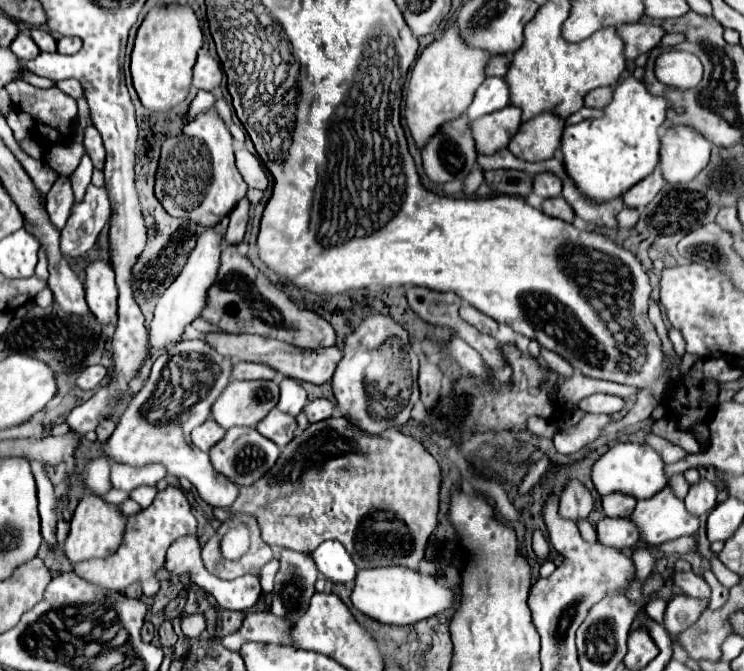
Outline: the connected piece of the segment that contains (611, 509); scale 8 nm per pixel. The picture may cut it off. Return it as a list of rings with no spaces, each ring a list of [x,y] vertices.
[[[607,494],[601,498],[601,502],[605,514],[611,518],[629,518],[637,504],[637,500],[627,494]]]

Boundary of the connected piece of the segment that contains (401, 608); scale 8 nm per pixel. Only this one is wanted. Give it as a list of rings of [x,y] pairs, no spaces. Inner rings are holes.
[[[389,566],[389,568],[371,568],[359,570],[355,578],[355,592],[351,592],[351,602],[365,616],[383,622],[383,624],[415,624],[423,618],[435,616],[445,608],[453,606],[453,592],[443,586],[437,578],[421,574],[419,570]]]

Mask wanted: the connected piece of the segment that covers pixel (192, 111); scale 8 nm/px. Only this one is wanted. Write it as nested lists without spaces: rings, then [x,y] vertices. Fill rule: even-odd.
[[[199,90],[197,96],[195,96],[195,100],[191,102],[187,114],[185,114],[185,122],[191,122],[197,114],[213,108],[213,104],[215,104],[215,96],[211,92],[207,92],[207,90]]]

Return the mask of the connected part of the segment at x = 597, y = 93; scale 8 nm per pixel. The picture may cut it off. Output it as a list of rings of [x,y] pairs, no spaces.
[[[597,88],[597,90],[593,90],[593,92],[587,94],[585,106],[587,108],[599,108],[599,110],[603,110],[611,102],[611,96],[613,96],[613,88]]]

